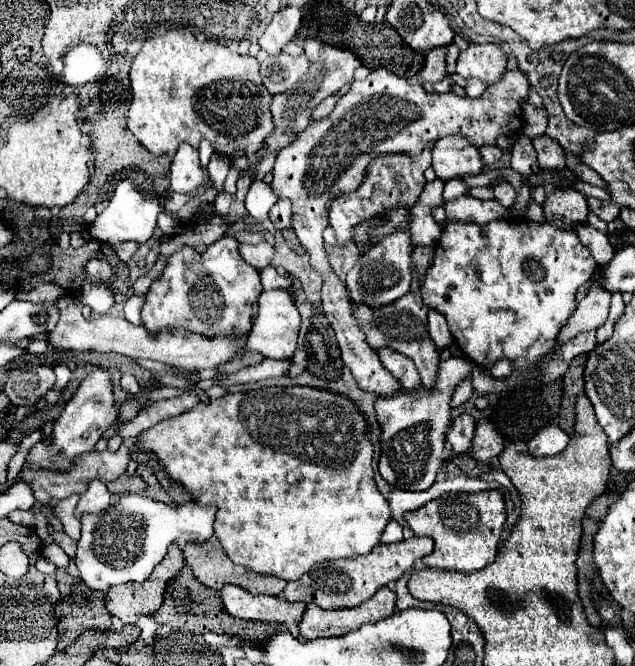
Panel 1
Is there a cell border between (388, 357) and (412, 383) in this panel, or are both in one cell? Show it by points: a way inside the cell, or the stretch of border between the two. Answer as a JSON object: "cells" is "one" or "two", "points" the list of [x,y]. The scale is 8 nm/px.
{"cells":"one","points":[[411,369]]}

